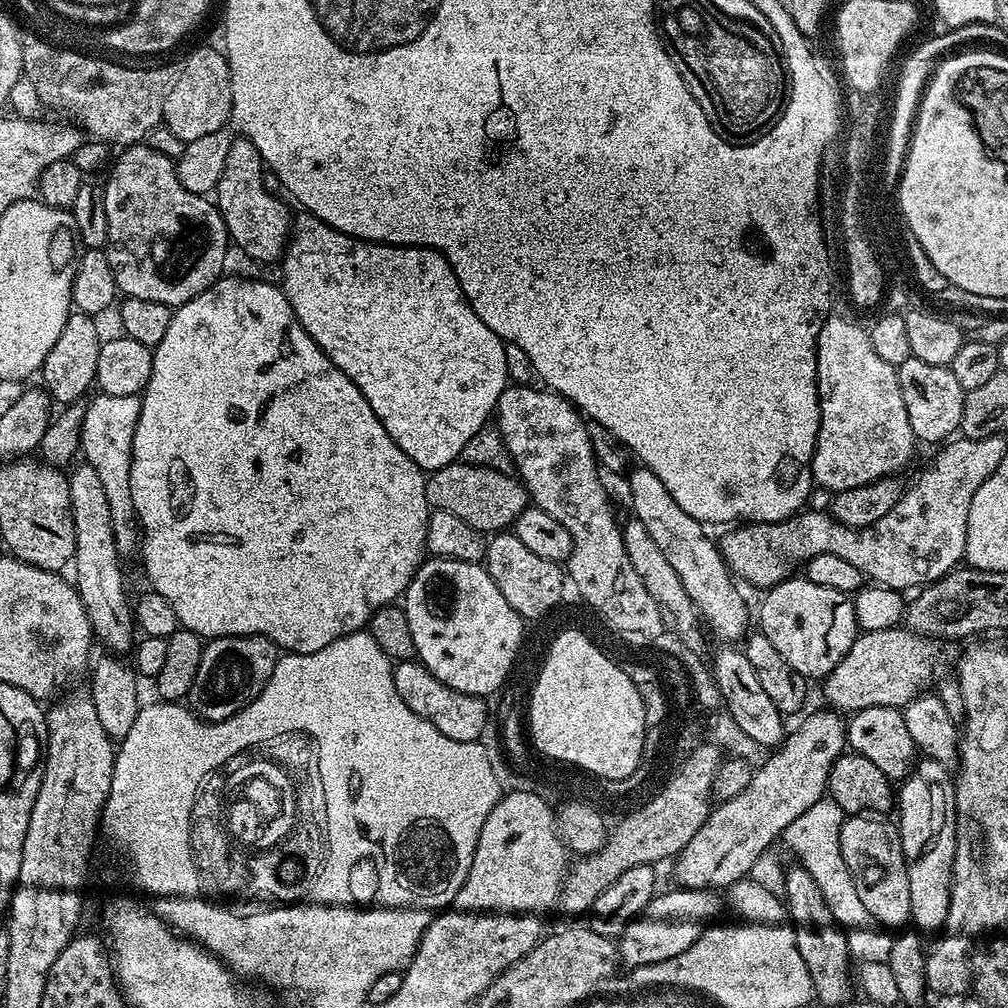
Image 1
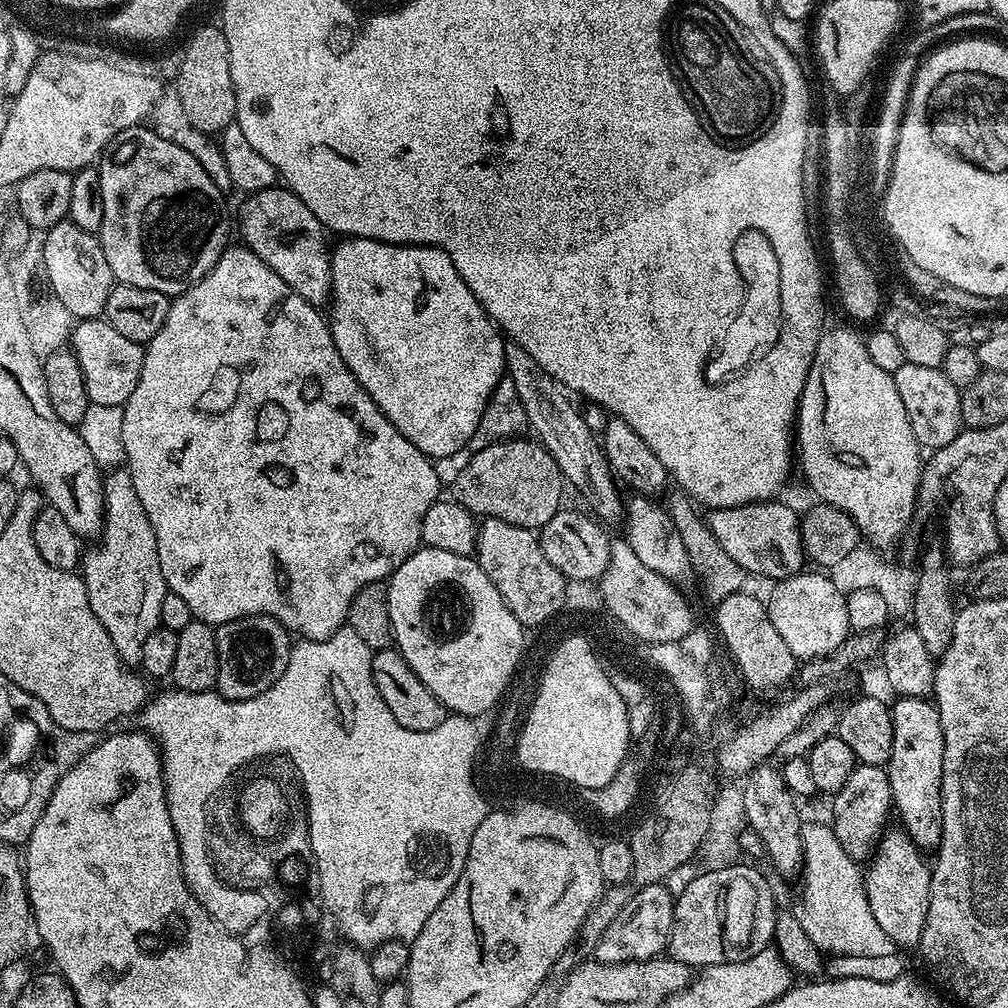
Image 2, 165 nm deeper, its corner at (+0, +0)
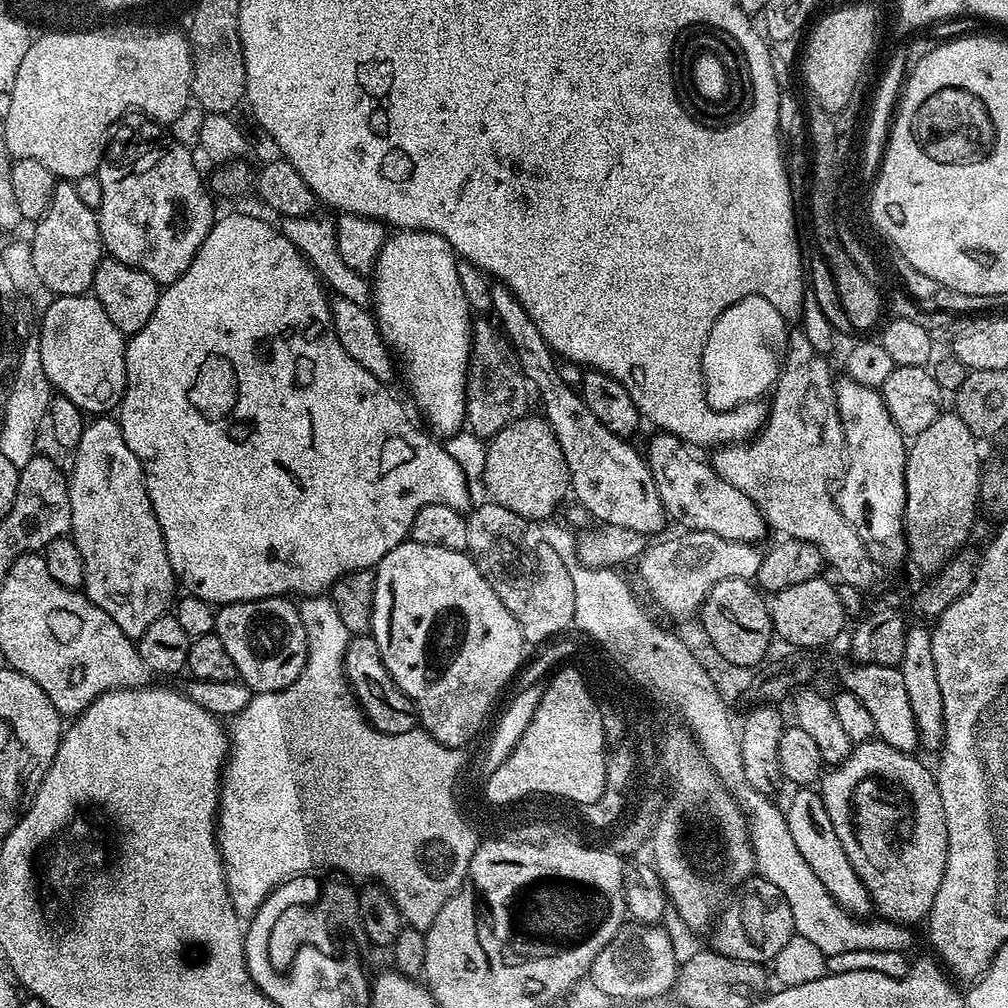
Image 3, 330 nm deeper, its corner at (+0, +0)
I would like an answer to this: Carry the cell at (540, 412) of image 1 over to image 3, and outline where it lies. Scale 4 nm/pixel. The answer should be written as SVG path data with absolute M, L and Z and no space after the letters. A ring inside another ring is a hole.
M684 530L679 534L681 536L664 540L653 548L652 545L645 547L644 553L638 557L643 591L661 613L665 612L675 622L693 619L704 604L706 594L710 594L718 582L726 582L726 578L752 580L758 574L764 552L757 545L730 542L709 532Z

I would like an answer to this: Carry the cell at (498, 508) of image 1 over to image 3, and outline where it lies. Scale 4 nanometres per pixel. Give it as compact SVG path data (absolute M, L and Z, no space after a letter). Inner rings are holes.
M526 414L510 422L510 426L487 441L482 485L491 503L506 506L506 510L514 510L514 514L527 520L548 522L555 517L552 515L564 495L569 495L572 479L566 466L566 454L562 454L562 446L558 446L550 422L543 415L532 415Z

